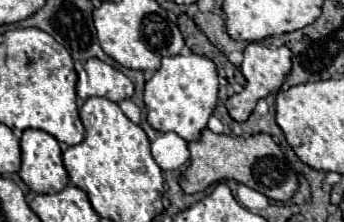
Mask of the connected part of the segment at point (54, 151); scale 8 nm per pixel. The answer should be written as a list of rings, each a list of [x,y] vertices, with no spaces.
[[[24,130],[22,168],[18,174],[22,182],[38,194],[56,194],[70,182],[58,140],[42,130]]]

